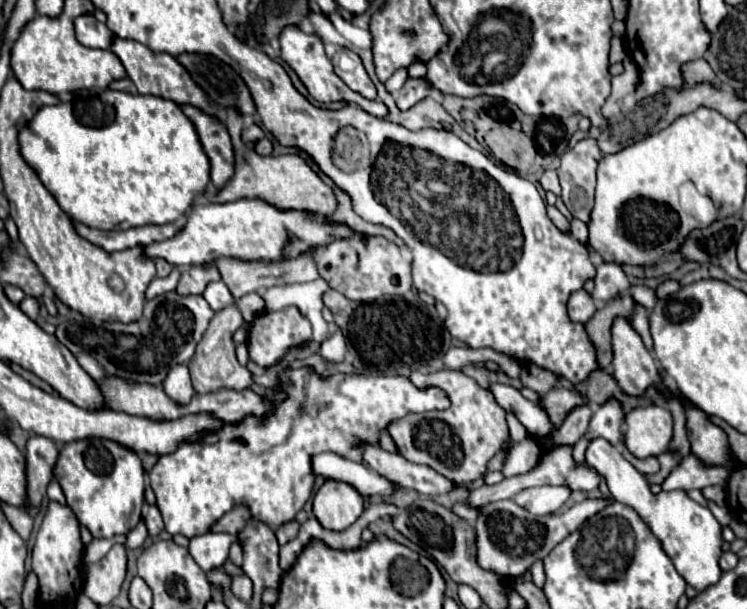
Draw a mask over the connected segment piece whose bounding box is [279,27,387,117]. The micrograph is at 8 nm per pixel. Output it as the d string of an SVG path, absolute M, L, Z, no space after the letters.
M285 27L279 35L281 39L281 59L299 75L299 79L303 81L303 85L307 87L309 95L313 99L329 103L334 101L345 101L347 103L357 103L359 107L363 107L367 113L375 115L375 117L385 117L387 115L387 107L379 101L369 101L363 99L359 93L351 91L351 89L335 74L333 65L325 63L329 61L323 49L323 41L317 35L305 35L303 31L299 31L297 27Z

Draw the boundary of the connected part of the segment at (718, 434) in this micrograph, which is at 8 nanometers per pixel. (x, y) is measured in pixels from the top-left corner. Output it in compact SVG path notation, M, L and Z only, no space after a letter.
M687 409L691 451L711 465L727 463L727 435L701 409Z

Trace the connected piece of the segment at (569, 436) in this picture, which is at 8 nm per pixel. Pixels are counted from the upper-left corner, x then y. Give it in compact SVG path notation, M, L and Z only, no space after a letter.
M589 405L575 407L567 415L563 425L559 429L555 429L555 433L551 435L551 447L561 447L561 445L573 447L583 437L583 433L587 431L589 419L591 419L591 407Z

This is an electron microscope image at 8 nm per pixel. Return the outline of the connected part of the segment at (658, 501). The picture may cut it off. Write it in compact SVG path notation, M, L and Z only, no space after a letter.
M593 439L587 447L587 463L595 467L607 481L607 487L611 495L629 507L633 507L639 517L651 527L651 533L659 539L663 551L667 551L669 559L675 563L675 569L679 575L697 591L707 589L709 585L717 583L721 577L719 569L719 555L721 555L721 525L713 517L713 513L693 501L683 489L675 491L661 491L661 493L651 493L649 483L645 481L645 475L639 473L619 451L615 445L607 443L607 439Z

